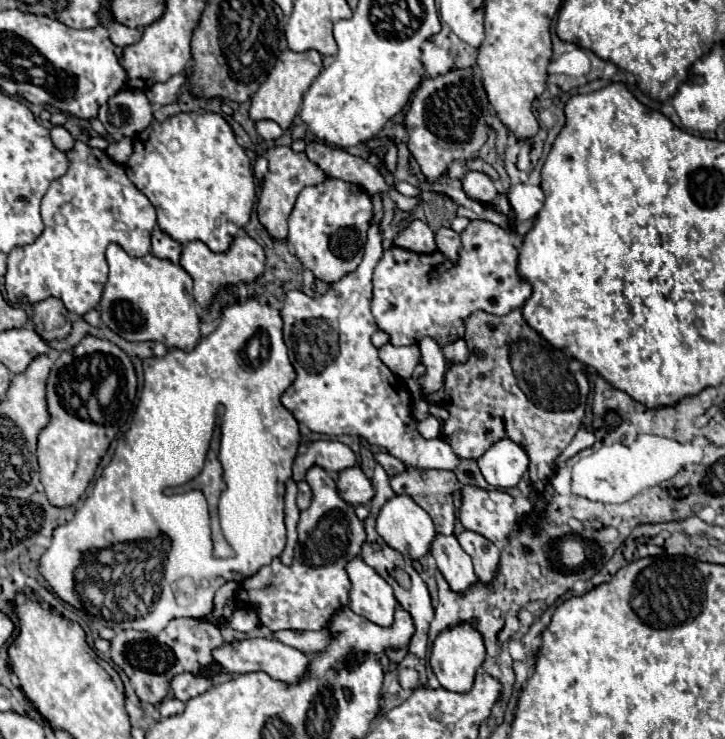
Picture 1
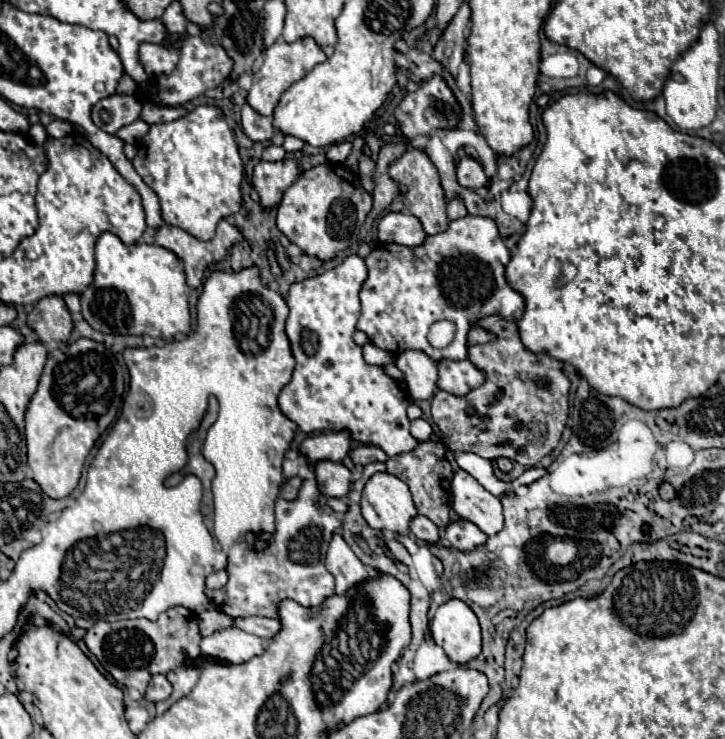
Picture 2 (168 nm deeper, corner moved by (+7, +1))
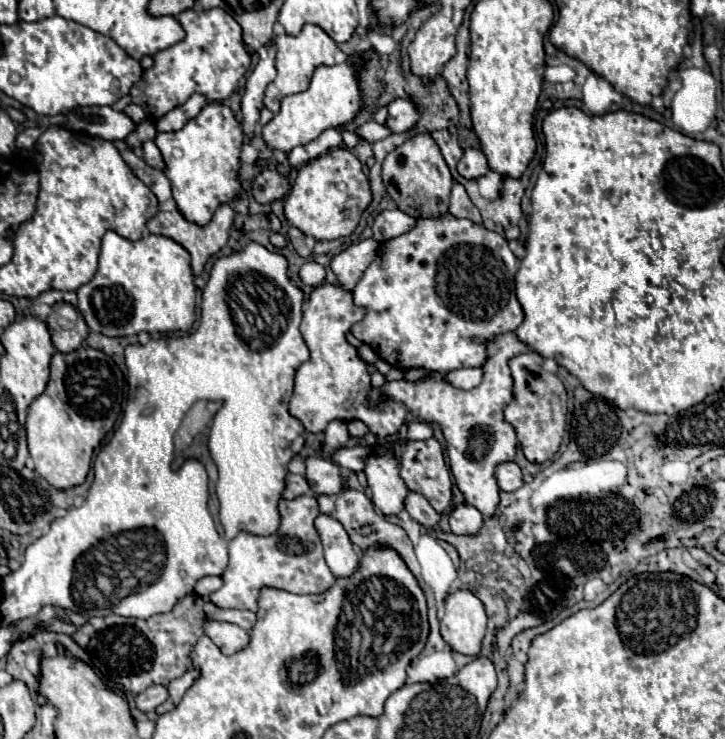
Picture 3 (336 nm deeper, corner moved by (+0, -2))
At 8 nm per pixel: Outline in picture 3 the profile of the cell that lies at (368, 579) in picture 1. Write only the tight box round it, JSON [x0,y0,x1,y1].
[315,514,363,578]

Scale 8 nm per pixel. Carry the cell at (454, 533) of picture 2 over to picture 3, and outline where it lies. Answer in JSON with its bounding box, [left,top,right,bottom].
[449,504,483,534]

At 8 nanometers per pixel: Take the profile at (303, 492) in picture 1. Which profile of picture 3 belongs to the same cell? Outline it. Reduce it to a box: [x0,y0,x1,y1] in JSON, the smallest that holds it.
[283,474,309,500]

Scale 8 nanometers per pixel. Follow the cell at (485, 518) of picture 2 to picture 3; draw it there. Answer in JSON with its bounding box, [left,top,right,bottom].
[367,332,529,516]

